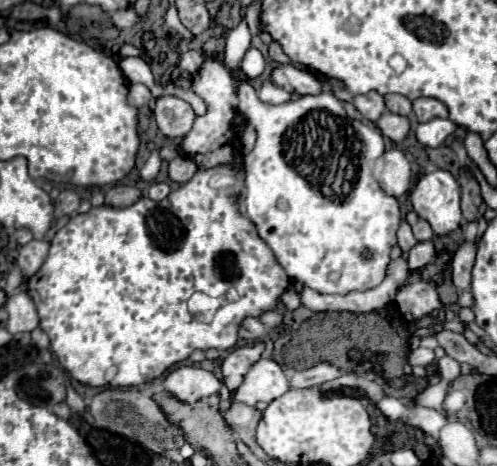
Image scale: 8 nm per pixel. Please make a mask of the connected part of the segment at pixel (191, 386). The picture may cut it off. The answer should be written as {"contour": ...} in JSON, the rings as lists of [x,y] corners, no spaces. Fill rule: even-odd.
{"contour":[[[180,366],[168,374],[164,388],[182,402],[206,400],[212,394],[218,394],[220,380],[198,366]]]}

